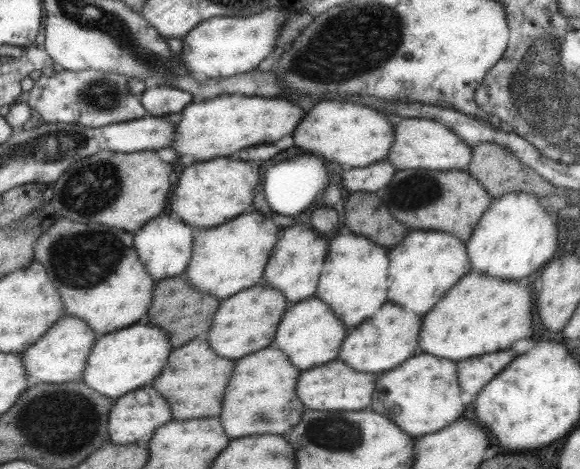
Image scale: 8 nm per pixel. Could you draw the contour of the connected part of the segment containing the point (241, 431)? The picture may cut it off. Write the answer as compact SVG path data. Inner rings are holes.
M273 343L249 357L242 357L235 363L233 377L225 391L223 411L219 415L221 425L229 439L245 437L245 435L285 435L289 433L303 417L305 407L295 395L295 385L299 377L299 369L291 365L285 351L281 351Z

